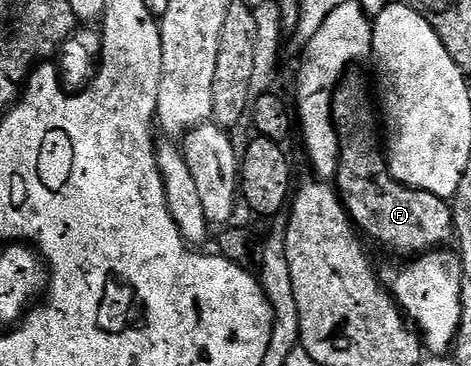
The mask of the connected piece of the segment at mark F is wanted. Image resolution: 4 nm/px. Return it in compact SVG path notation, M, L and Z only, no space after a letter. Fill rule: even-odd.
M351 74L340 79L332 96L332 123L336 125L340 162L334 186L340 201L348 209L348 217L361 235L369 234L374 241L381 242L396 254L419 256L429 250L447 247L448 241L451 243L454 238L449 199L434 196L434 192L403 186L394 180L386 169L373 91L372 94L368 91L368 82L362 75Z

